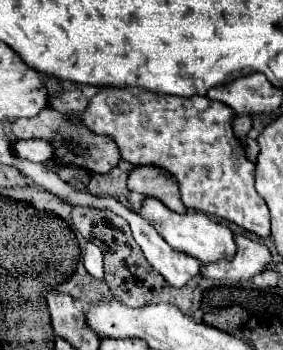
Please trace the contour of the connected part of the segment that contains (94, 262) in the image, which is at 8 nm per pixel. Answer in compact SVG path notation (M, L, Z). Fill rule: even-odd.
M86 243L86 251L84 251L84 267L86 271L96 277L96 279L104 279L104 271L102 271L102 251L94 245L94 243Z

